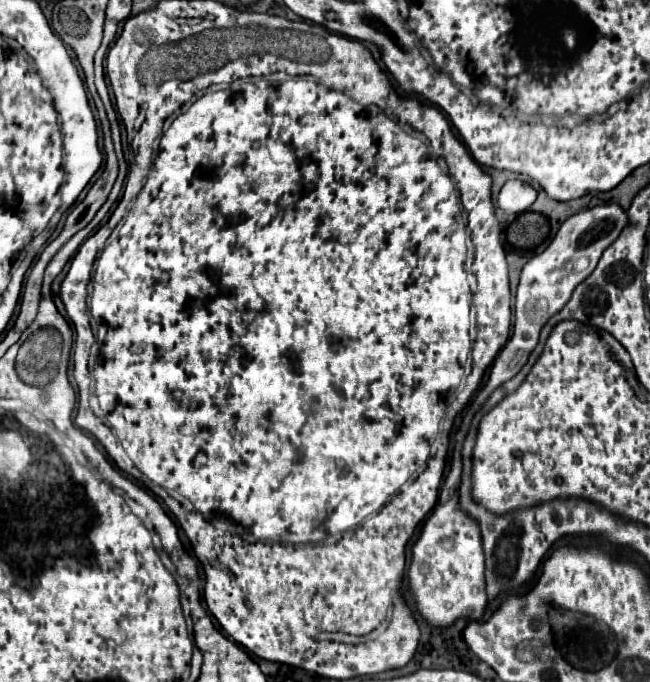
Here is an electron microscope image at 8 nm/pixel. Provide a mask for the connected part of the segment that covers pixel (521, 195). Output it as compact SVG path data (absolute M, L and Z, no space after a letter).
M510 179L504 183L500 195L498 195L498 207L506 213L524 213L530 209L530 205L536 201L538 191L522 181L522 179Z

